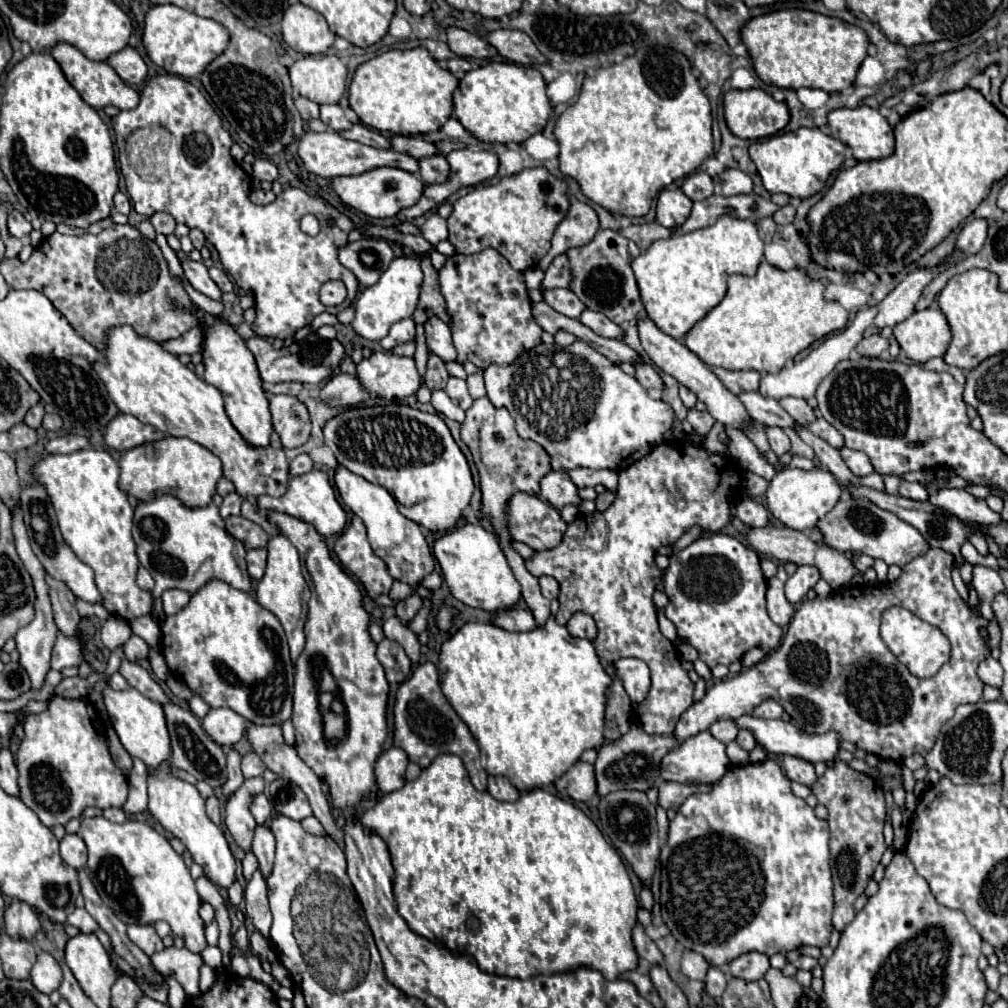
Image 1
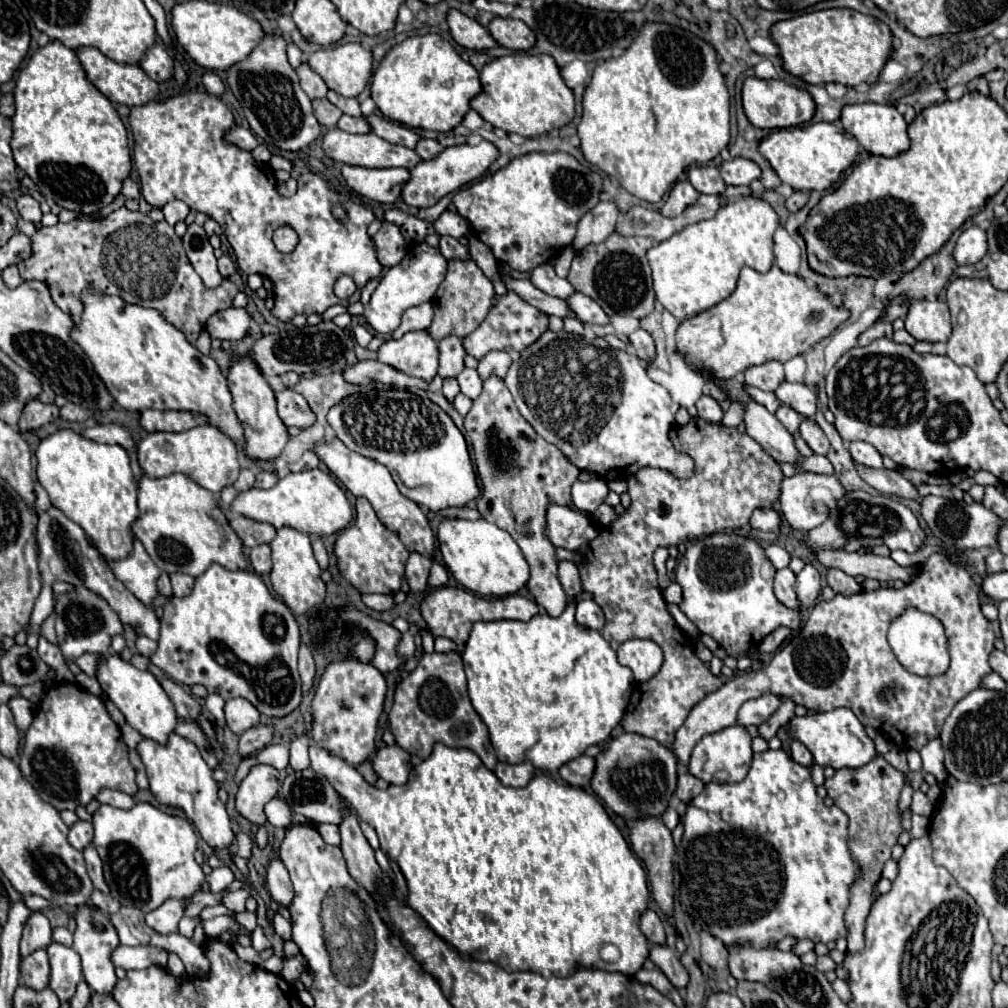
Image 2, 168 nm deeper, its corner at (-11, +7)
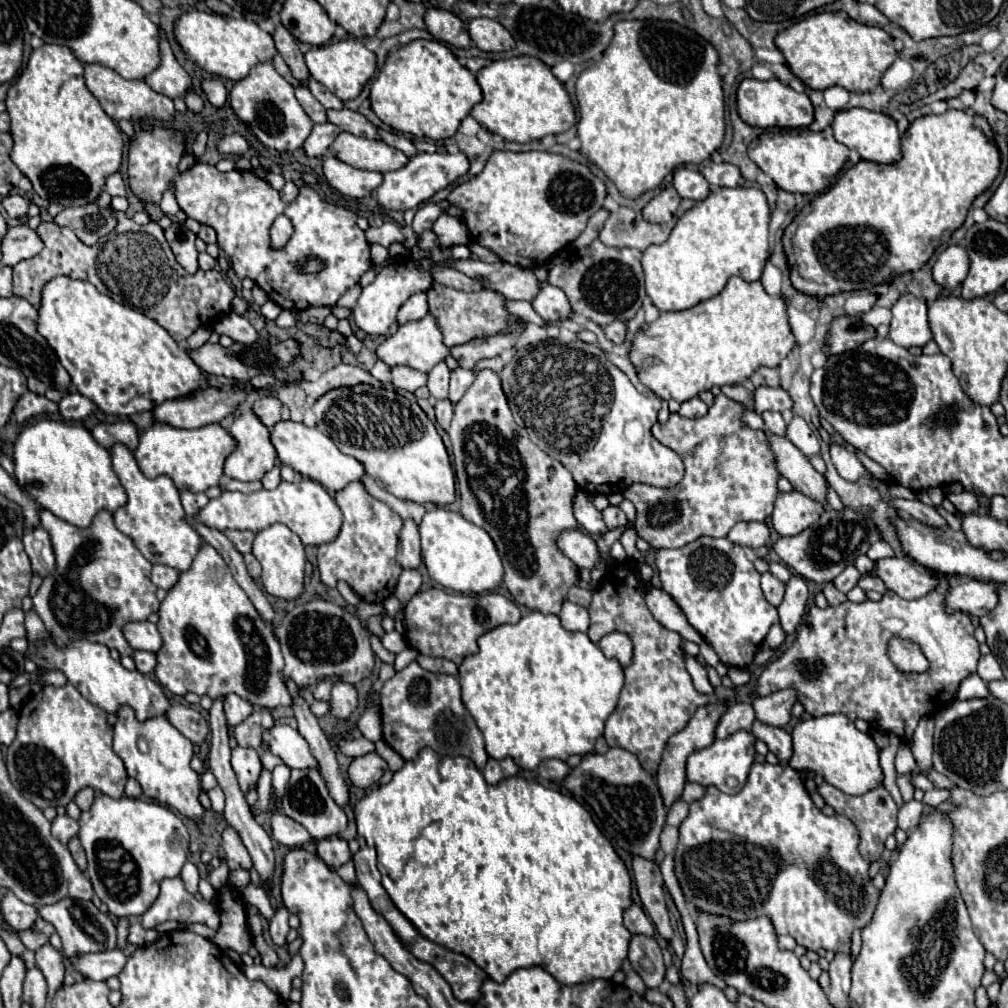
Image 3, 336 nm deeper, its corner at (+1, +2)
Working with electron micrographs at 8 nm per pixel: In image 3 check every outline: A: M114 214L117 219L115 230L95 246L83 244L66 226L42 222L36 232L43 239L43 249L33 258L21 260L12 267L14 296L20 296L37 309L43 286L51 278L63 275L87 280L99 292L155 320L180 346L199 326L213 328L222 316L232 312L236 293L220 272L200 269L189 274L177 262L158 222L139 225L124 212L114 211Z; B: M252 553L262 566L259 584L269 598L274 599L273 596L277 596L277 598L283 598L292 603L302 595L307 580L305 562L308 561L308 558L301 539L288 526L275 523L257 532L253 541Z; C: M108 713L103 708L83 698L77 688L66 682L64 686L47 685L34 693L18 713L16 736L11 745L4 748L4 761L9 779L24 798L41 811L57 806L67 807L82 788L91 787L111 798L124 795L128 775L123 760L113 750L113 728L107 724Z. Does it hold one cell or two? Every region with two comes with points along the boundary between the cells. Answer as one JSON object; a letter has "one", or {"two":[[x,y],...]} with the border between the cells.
{"A":"one","B":"one","C":"one"}

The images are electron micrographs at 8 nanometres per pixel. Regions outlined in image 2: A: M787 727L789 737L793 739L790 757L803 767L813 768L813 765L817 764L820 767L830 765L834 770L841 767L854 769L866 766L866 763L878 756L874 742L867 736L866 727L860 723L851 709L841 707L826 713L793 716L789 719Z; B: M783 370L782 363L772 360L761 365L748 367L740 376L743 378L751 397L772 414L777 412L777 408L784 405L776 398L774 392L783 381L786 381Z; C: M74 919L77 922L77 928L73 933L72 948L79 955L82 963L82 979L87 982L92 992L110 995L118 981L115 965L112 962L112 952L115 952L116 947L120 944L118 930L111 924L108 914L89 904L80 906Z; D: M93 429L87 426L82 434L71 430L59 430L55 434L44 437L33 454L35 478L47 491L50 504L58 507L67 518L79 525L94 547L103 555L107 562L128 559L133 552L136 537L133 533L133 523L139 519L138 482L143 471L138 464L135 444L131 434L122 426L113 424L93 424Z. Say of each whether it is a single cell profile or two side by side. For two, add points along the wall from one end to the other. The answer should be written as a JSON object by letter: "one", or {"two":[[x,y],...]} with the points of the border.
{"A":{"two":[[793,740],[798,740],[810,752],[815,763]]},"B":{"two":[[746,386],[755,386],[773,392]]},"C":"one","D":{"two":[[81,435],[96,442],[115,443],[122,446],[130,458],[132,475],[138,481]]}}

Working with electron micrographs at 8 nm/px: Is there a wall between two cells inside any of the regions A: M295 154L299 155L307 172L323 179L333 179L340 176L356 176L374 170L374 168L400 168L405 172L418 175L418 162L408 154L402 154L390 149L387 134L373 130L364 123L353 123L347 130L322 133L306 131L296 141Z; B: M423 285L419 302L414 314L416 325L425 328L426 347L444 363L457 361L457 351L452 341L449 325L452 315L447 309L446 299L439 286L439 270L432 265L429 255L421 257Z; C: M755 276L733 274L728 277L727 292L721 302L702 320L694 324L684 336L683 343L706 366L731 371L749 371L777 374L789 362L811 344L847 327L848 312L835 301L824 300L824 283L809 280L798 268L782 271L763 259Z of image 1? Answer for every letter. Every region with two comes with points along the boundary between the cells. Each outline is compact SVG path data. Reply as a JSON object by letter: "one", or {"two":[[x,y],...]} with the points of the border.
{"A":{"two":[[336,133],[371,147],[389,149]]},"B":{"two":[[423,325],[432,316],[438,317],[448,325]]},"C":"one"}

